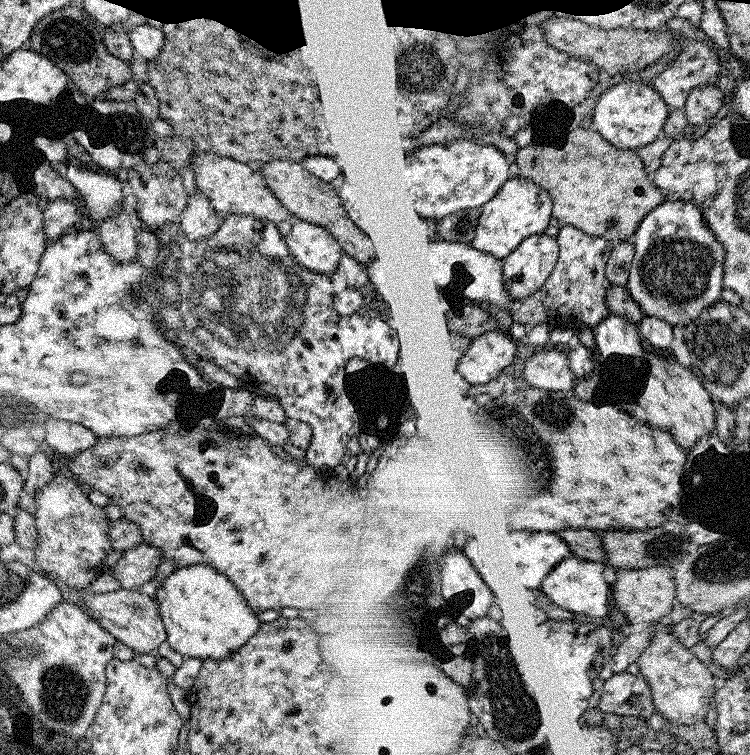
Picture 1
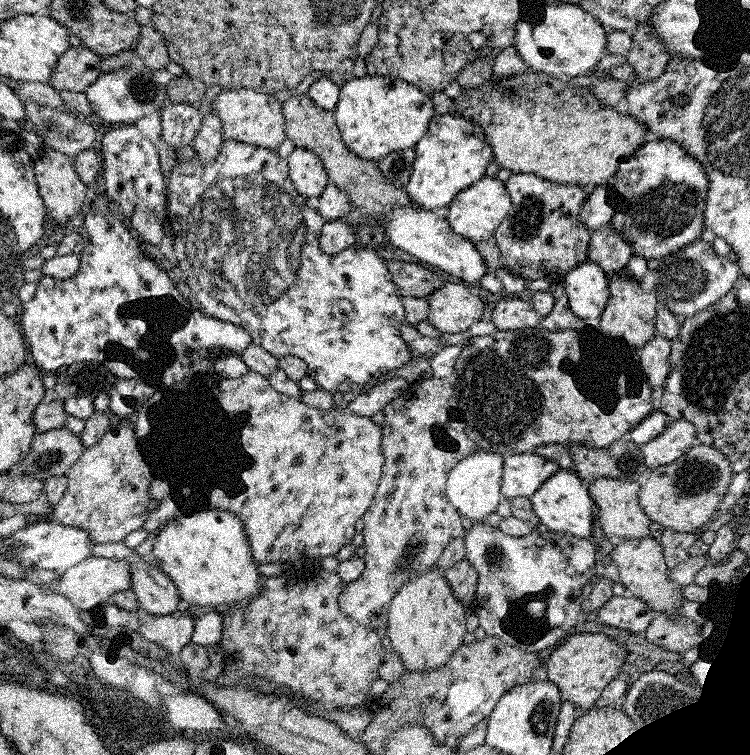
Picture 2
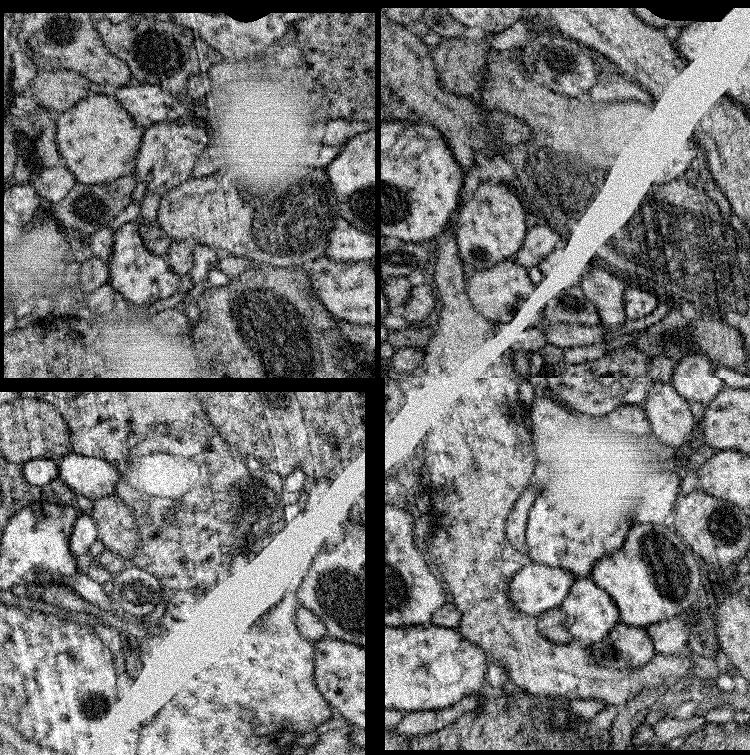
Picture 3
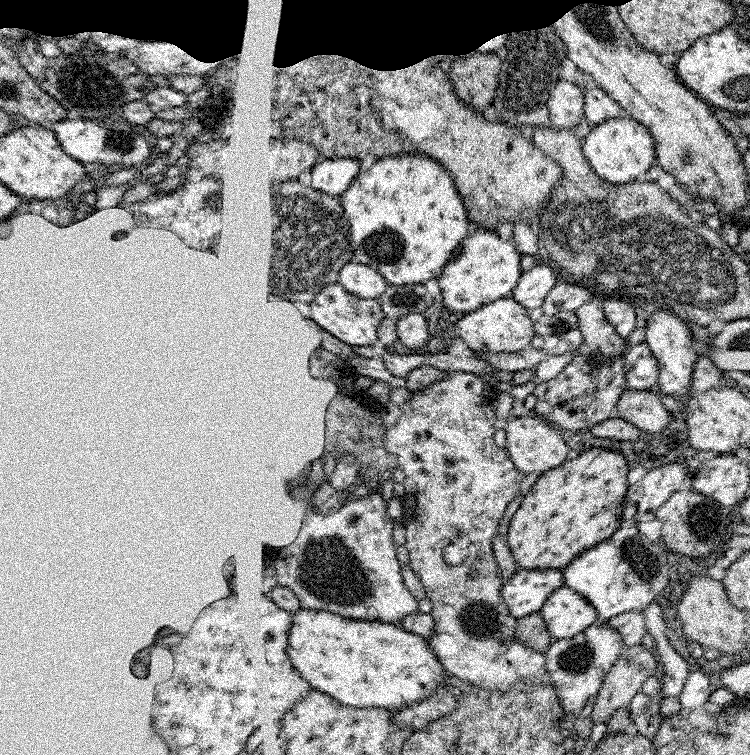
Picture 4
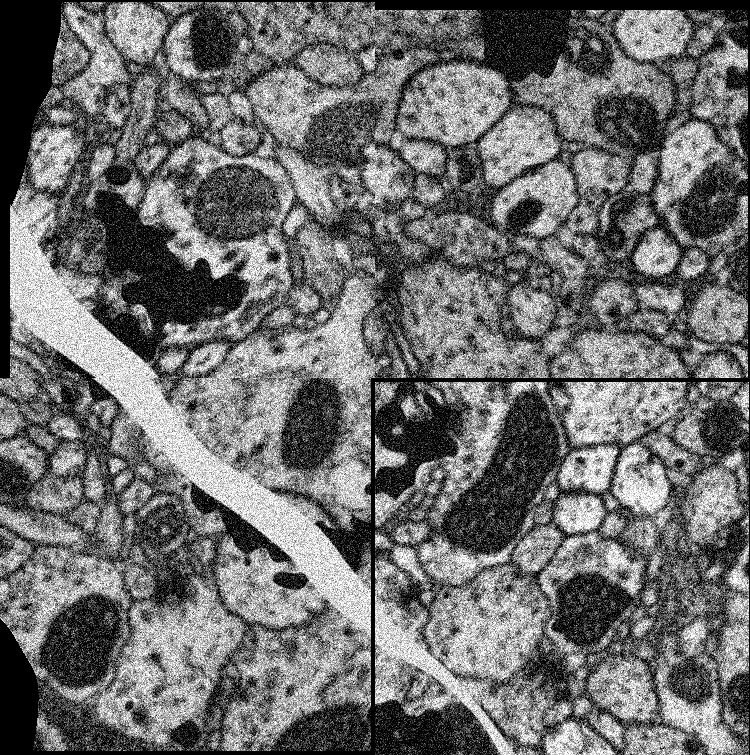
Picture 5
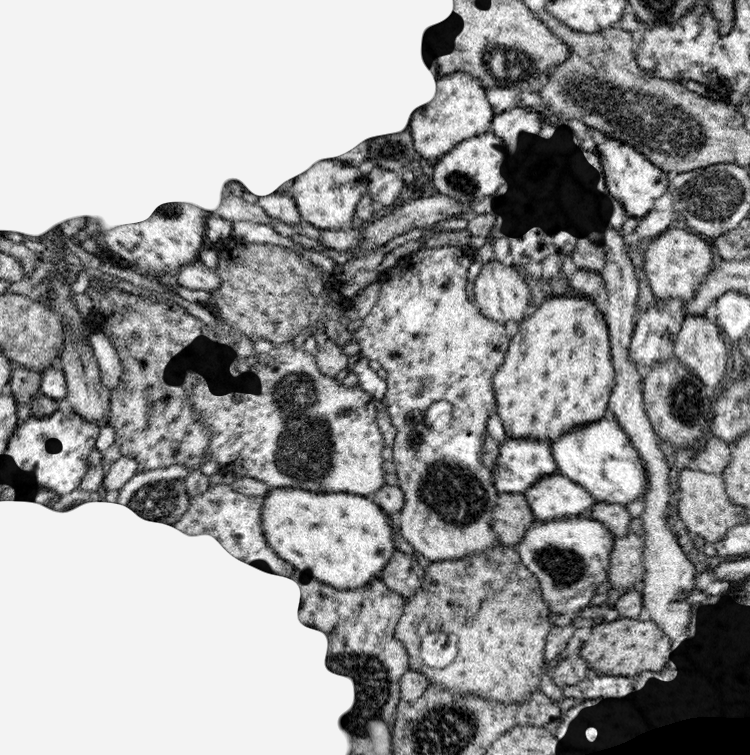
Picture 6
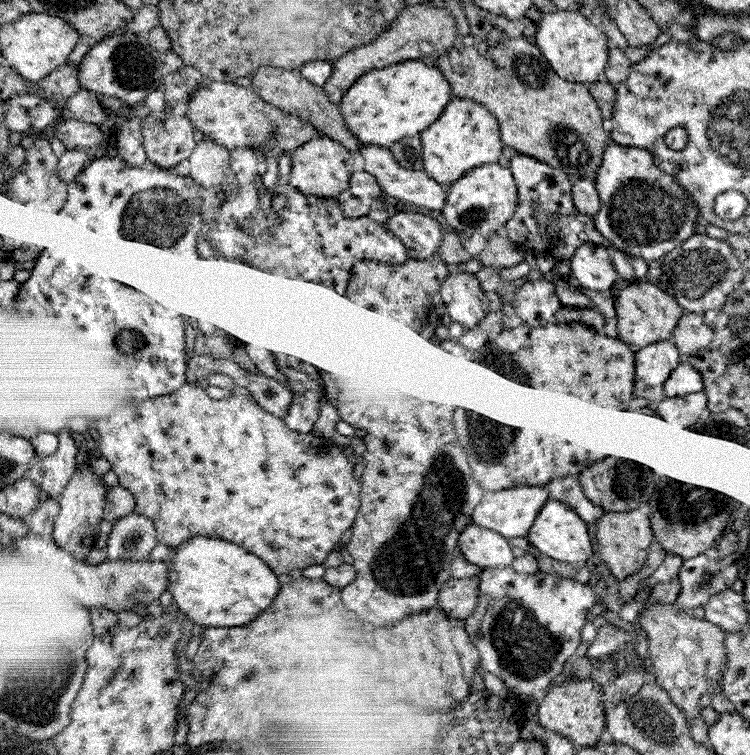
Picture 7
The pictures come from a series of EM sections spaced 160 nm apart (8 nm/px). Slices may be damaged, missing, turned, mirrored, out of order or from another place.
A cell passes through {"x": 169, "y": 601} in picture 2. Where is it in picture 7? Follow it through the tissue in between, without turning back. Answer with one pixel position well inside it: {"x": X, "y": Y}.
{"x": 116, "y": 585}

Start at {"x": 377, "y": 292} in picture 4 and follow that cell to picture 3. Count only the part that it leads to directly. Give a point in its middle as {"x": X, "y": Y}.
{"x": 348, "y": 244}

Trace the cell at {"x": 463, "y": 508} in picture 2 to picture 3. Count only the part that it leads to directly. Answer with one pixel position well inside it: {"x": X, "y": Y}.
{"x": 592, "y": 613}

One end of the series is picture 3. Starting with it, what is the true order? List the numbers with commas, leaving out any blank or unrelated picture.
3, 4, 6, 5, 7, 1, 2

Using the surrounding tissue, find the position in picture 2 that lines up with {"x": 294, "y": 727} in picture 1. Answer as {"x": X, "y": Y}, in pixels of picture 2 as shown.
{"x": 327, "y": 692}

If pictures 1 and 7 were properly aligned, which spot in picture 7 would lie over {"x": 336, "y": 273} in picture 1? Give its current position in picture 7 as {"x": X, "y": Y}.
{"x": 343, "y": 177}

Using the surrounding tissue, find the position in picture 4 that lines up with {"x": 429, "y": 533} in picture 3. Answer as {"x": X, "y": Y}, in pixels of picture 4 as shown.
{"x": 402, "y": 540}

